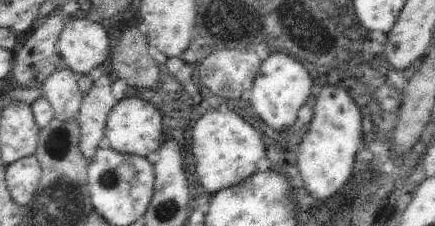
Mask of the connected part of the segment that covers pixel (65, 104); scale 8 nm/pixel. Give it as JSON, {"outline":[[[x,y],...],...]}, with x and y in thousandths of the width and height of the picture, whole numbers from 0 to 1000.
{"outline":[[[161,305],[117,327],[99,372],[97,407],[122,478],[124,518],[140,540],[175,527],[191,447],[191,407],[182,394],[182,336]]]}

